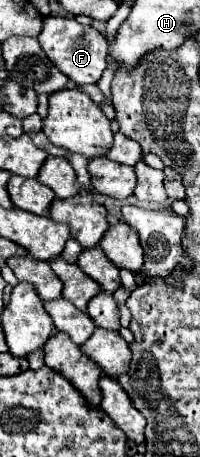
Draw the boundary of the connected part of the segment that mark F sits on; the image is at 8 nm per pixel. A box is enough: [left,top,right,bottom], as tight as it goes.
[38,16,108,84]

